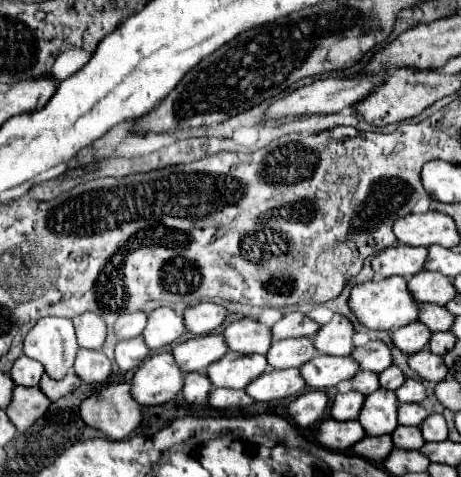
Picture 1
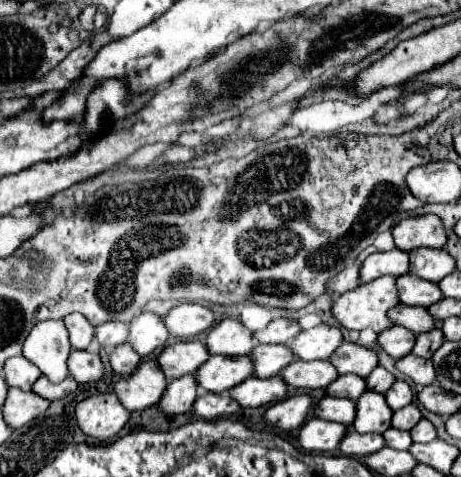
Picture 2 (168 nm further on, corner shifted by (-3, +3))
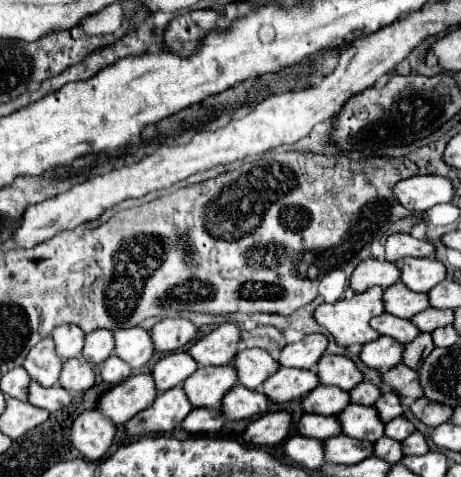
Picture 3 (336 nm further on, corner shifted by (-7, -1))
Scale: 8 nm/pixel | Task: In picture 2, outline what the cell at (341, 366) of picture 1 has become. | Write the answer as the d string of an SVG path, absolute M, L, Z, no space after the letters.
M315 360L315 362L291 362L281 372L281 378L287 386L293 388L327 388L337 376L335 368L327 360Z

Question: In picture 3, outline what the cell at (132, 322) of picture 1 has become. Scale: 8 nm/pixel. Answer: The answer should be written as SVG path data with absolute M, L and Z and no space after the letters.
M95 330L85 336L85 348L83 348L83 358L89 360L91 364L101 364L105 362L115 350L115 338L111 330Z

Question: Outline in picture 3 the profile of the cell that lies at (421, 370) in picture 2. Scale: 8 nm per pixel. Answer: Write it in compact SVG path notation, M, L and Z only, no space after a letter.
M397 364L395 368L391 368L389 372L383 374L383 380L387 384L391 384L401 396L407 396L413 400L423 396L423 388L419 386L419 374L417 374L417 370L411 370L409 366Z

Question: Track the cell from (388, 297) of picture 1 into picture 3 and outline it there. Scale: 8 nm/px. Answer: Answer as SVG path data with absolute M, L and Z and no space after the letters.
M373 286L373 288L367 290L367 292L355 294L351 300L343 298L343 300L337 300L335 304L321 304L321 306L315 310L315 320L317 320L323 328L327 328L327 330L335 336L335 342L341 344L341 346L373 342L373 340L379 338L381 334L371 328L369 320L371 320L373 316L379 316L379 314L385 312L385 306L383 306L383 292L385 292L383 288Z

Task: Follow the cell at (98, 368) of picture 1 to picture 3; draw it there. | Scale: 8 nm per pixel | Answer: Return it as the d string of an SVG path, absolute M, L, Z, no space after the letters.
M71 358L63 364L59 384L69 392L85 392L95 386L95 366L85 358Z

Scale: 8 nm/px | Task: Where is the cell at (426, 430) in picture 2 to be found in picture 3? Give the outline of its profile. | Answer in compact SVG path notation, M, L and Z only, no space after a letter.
M413 432L401 444L403 444L403 454L427 454L427 450L429 450L427 438L421 432Z

